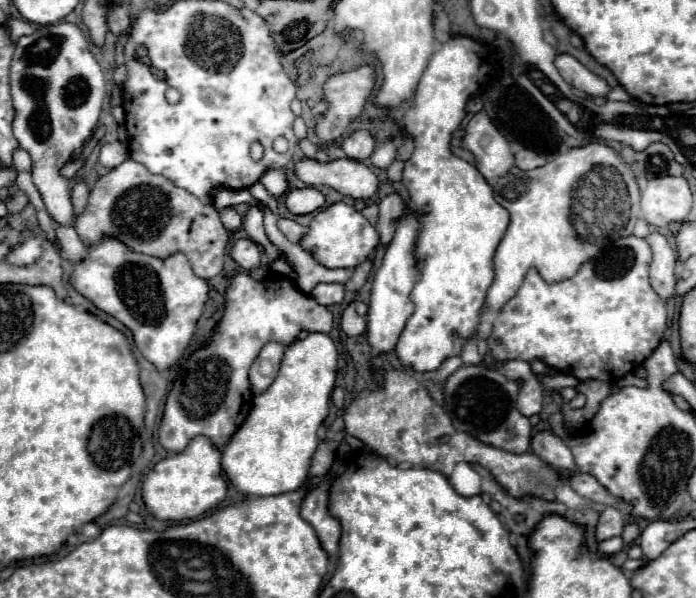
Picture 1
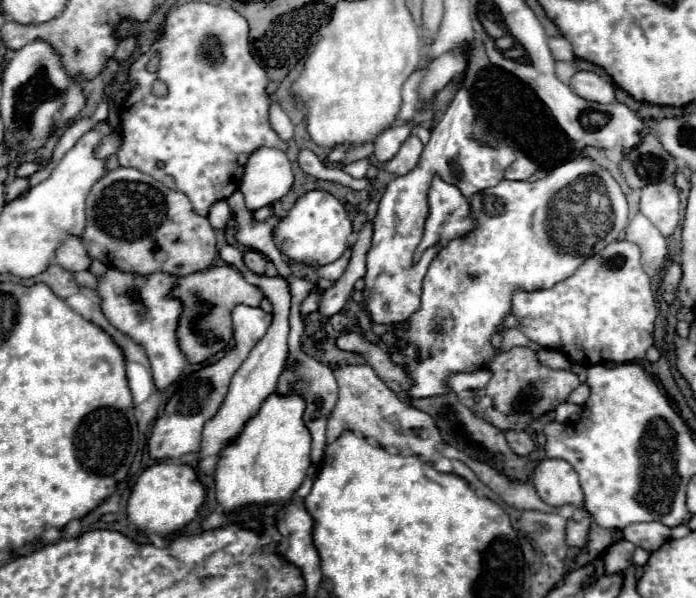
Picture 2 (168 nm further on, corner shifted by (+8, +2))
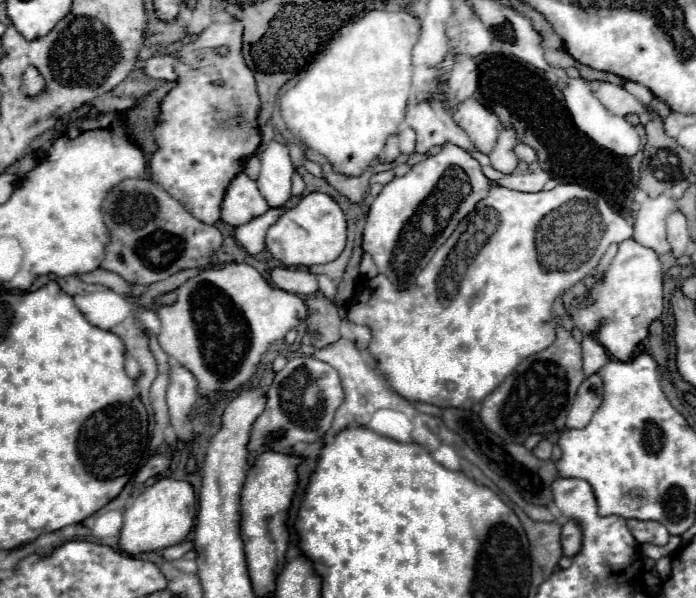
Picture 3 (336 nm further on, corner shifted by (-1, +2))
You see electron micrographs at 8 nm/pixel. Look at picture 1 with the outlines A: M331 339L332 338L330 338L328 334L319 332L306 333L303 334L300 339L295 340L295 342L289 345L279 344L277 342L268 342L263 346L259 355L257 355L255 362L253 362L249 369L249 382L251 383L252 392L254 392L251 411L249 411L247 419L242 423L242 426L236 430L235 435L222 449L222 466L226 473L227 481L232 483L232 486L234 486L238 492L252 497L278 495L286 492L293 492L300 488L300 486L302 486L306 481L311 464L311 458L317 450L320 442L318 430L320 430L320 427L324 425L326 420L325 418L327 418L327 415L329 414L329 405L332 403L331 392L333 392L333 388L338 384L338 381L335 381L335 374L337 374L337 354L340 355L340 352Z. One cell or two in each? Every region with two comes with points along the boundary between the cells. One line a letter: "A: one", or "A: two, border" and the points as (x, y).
A: two, border (286, 345), (274, 378), (265, 389), (254, 395)

